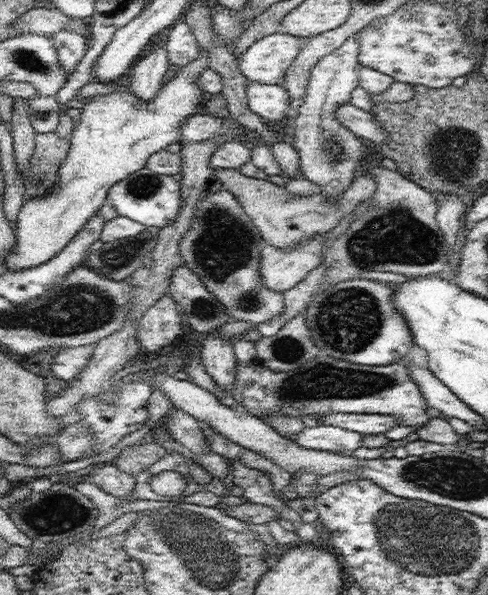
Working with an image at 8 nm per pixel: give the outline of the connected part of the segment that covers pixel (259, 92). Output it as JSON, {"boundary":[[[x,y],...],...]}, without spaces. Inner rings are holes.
{"boundary":[[[249,82],[246,95],[250,109],[267,123],[282,120],[292,100],[280,84]]]}

